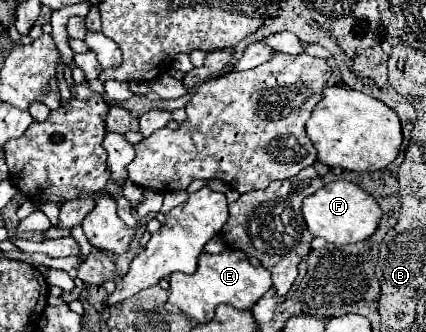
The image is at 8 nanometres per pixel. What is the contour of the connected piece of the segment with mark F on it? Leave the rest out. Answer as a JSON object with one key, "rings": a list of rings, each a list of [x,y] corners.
{"rings":[[[332,181],[318,189],[316,193],[308,195],[302,203],[302,215],[308,225],[308,231],[314,237],[324,237],[328,243],[334,245],[346,245],[346,243],[358,243],[368,239],[382,217],[382,209],[376,205],[374,197],[366,193],[362,187],[350,181]]]}

